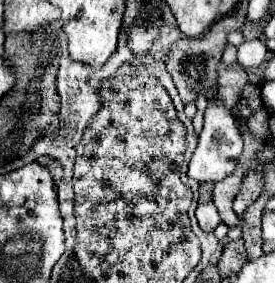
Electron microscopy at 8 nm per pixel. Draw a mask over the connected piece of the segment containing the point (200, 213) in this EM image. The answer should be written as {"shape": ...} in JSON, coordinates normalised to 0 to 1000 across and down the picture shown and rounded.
{"shape":[[[778,717],[720,724],[713,767],[720,767],[720,788],[727,788],[735,816],[749,816],[749,823],[778,816],[778,809],[807,788],[807,781],[800,781],[800,760],[793,760],[793,746],[785,746],[785,731],[778,731]]]}

